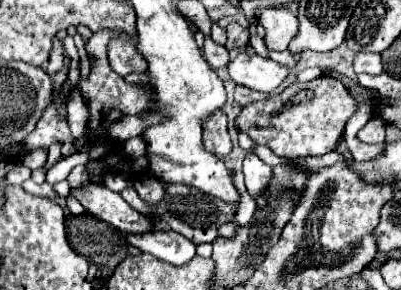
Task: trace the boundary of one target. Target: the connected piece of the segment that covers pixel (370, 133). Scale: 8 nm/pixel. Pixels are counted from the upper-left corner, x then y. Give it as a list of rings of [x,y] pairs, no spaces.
[[[373,116],[373,120],[369,120],[365,124],[363,130],[359,130],[359,140],[367,142],[367,144],[383,144],[385,142],[385,128],[383,128],[383,120],[379,120],[377,116]]]

